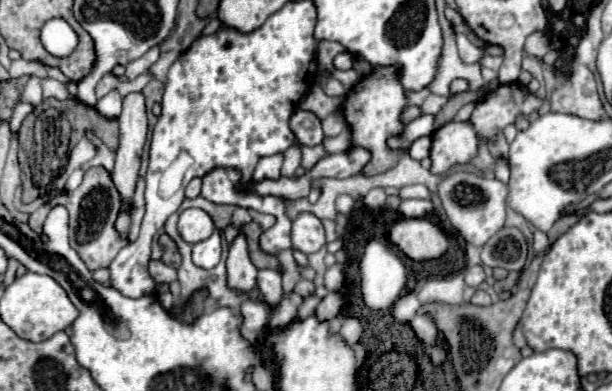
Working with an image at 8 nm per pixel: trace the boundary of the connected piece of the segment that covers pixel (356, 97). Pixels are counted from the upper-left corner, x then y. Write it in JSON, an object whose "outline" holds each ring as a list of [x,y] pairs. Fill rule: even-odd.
{"outline":[[[374,68],[372,74],[364,76],[360,84],[348,94],[344,102],[344,114],[348,114],[352,108],[354,108],[354,120],[348,120],[348,124],[352,128],[354,146],[364,146],[372,150],[372,162],[366,166],[364,174],[378,174],[392,168],[398,162],[400,154],[386,146],[386,138],[402,132],[400,112],[406,108],[406,92],[398,82],[396,68]]]}

